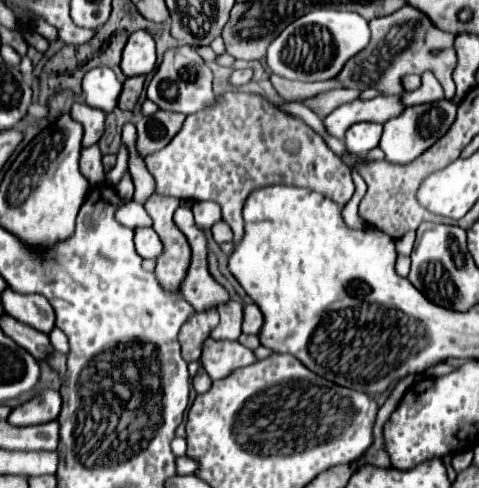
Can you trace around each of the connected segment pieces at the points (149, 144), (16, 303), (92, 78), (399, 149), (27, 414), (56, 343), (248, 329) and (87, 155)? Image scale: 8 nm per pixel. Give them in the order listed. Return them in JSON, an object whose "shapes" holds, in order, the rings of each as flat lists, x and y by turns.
{"shapes":[[[157,111,151,117,141,117,137,125,137,151,141,157,147,157,149,153,155,153,163,149,173,135,181,129,181,123,185,121,187,115,181,113,171,113,171,111]],[[7,287,1,293,5,313,17,321,35,327,37,331,49,333,55,327,55,313,43,295,21,295]],[[97,67,97,69,91,69,83,77,83,99,91,107,97,107,97,109,109,113,117,107,121,87,123,85,117,81,117,77,111,69]],[[437,101,437,103,429,103,429,105,407,107,399,117,389,119,383,125,383,137,379,143,379,147,385,153,385,159,391,163,401,163,401,165,417,159,425,149,429,149,439,137,443,137,447,133,447,129,455,121,455,111,457,111,457,107,451,101]],[[45,389,35,397,31,397,27,403,15,407,7,421,13,425,39,425,39,423,55,421,59,411,61,411,59,391]],[[55,327,55,329,49,333,49,339,51,339,53,347,55,347,59,353,67,353,67,351,69,351,69,341,67,341,65,333,63,333,59,327]],[[249,303,243,307,243,333,251,333,257,335,263,327,263,315,257,309,257,305]],[[91,145,87,149,81,151,81,159,79,159,79,167,81,173,85,175,85,179,89,179,89,183,101,185,105,181,105,173,103,173,103,163,101,163,101,151,97,145]]]}

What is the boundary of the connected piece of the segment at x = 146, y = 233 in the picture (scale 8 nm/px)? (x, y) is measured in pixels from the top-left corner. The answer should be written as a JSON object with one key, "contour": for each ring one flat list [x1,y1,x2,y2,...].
{"contour":[[137,227,133,231,135,231,135,239,133,239,135,249,143,259,155,259,163,251,161,241,151,227]]}

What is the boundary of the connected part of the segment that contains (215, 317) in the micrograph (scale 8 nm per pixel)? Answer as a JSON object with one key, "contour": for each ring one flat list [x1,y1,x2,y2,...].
{"contour":[[213,307,213,311,195,311,193,319,185,323,179,331,179,343,181,353,185,355,185,361,199,361,201,347,205,337,211,335,211,329,219,323,219,313]]}

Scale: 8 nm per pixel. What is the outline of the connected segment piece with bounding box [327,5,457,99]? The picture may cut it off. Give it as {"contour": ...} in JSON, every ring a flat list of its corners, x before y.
{"contour":[[409,5,401,7,393,15,371,19,369,29,371,29,369,47,365,47,365,51,359,51,359,55,349,59,349,63,345,63,345,67,335,79,327,81,329,89,355,87,363,91,367,87,375,87,385,91,385,95,389,95,401,91,399,79,405,77,407,73,431,71,437,77,437,81,443,85,445,97,451,99,455,95,455,83,451,73,457,65,457,55,453,47,455,37,451,33,437,29,427,15,423,15,421,11]]}

